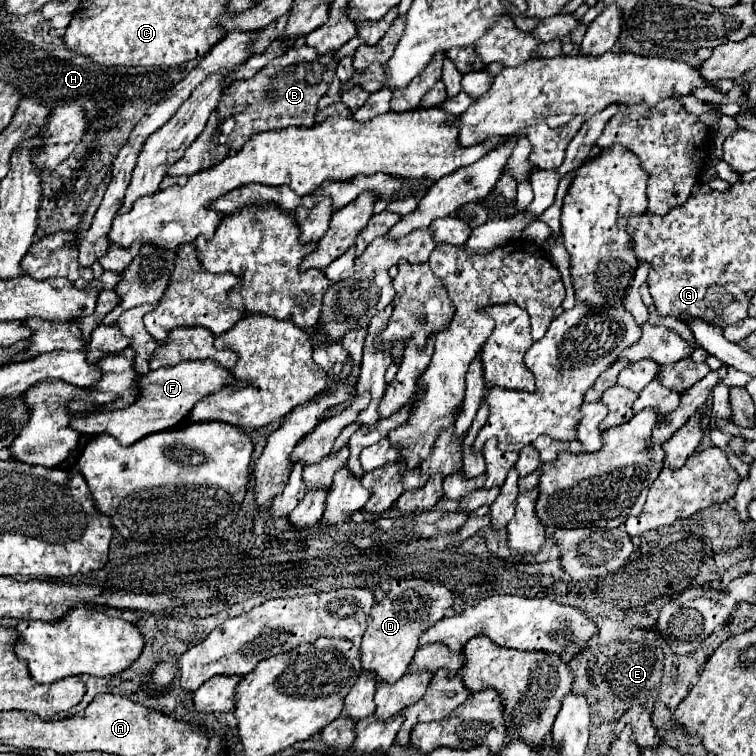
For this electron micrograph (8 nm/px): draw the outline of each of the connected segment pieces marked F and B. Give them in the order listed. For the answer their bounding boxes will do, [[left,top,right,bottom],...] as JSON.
[[71,360,233,446],[217,44,335,146]]

